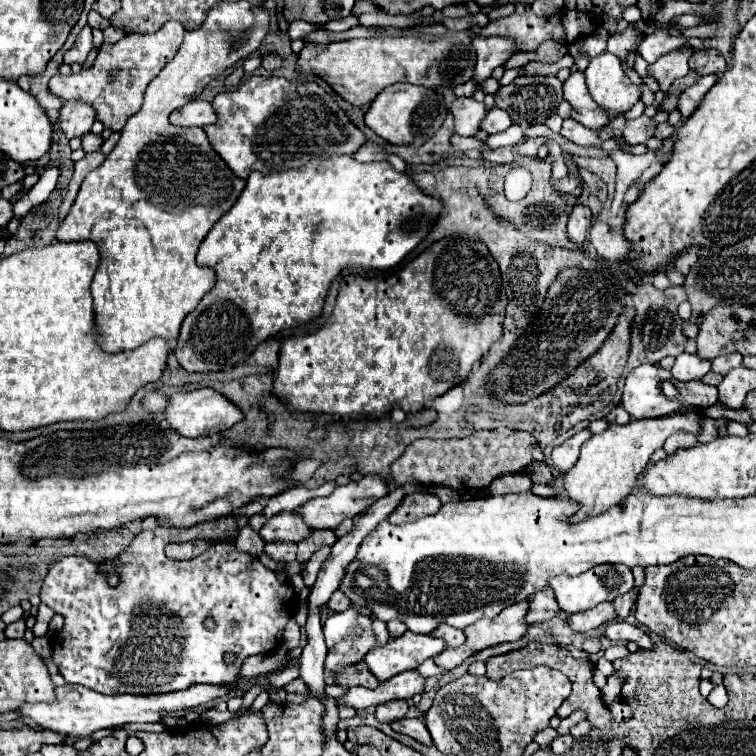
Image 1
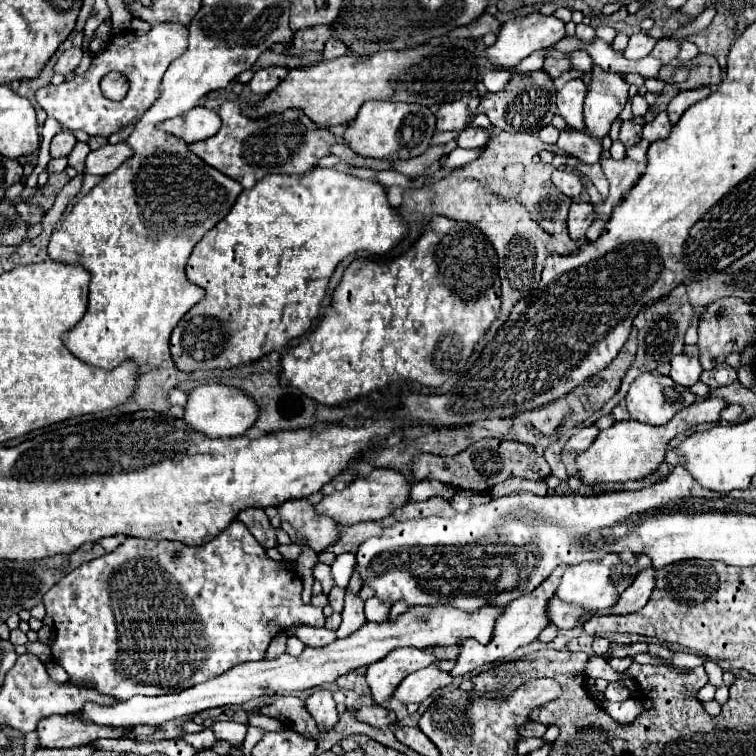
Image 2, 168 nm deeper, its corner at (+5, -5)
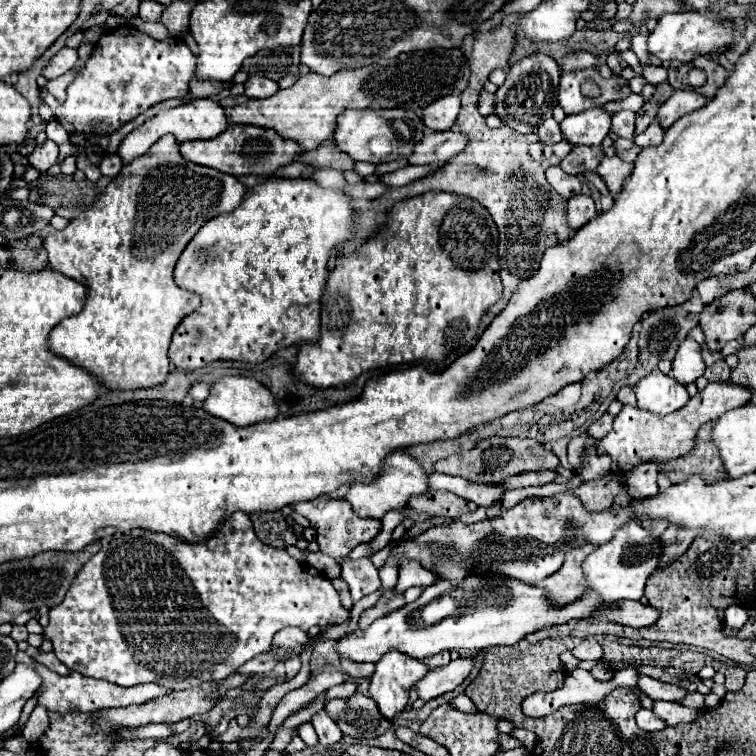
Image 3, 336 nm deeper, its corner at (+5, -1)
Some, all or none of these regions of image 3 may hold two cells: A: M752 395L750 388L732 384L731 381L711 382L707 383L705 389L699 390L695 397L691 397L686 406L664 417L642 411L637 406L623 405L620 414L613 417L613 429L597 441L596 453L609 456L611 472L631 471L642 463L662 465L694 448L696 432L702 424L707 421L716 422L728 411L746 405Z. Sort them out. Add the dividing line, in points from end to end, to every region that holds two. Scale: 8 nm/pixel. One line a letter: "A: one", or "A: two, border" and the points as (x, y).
A: one

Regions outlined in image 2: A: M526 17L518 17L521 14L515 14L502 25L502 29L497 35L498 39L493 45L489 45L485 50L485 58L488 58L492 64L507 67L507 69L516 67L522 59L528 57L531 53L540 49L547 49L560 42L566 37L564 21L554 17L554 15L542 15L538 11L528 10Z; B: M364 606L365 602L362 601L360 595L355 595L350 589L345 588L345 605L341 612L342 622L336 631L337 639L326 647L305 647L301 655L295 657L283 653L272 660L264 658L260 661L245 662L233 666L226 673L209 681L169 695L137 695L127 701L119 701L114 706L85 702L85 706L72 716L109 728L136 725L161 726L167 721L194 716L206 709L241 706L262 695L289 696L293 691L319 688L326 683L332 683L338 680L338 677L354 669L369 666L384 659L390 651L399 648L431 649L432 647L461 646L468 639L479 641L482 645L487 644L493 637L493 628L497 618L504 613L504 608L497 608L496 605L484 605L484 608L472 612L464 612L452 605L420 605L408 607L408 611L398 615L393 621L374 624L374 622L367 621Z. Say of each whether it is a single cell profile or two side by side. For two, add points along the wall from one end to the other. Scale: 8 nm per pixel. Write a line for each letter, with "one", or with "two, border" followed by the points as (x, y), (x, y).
A: one
B: two, border (366, 622), (346, 636), (337, 638)

